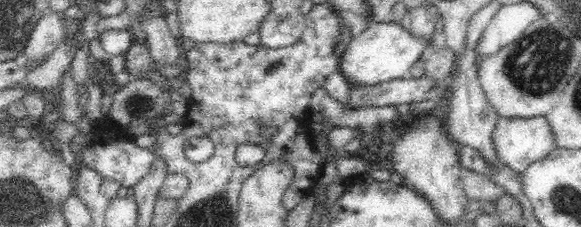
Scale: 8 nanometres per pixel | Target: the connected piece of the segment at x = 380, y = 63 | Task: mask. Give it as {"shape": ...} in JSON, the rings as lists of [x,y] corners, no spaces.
{"shape":[[[390,22],[374,25],[351,37],[338,61],[336,71],[354,87],[380,85],[409,76],[409,69],[425,55],[426,42],[407,33],[400,25]]]}

